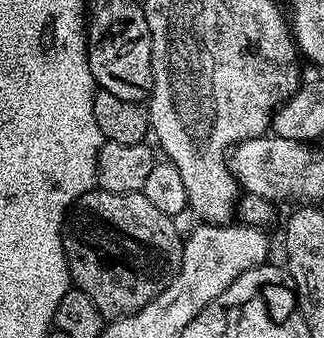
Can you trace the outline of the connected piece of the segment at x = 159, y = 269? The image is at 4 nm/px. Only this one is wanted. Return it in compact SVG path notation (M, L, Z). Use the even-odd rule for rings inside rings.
M96 187L90 189L88 193L82 193L75 200L74 205L71 206L67 219L63 222L63 250L67 253L67 266L71 272L74 288L85 291L85 295L89 295L89 299L93 299L93 303L97 303L97 307L103 312L104 318L107 319L128 317L141 307L145 307L154 297L161 295L165 291L165 287L169 287L169 283L173 283L173 279L179 274L179 268L183 262L184 238L181 233L179 237L179 229L175 224L176 222L172 217L165 215L165 211L157 211L157 207L153 207L153 203L149 203L149 199L142 191L138 193L110 193Z

